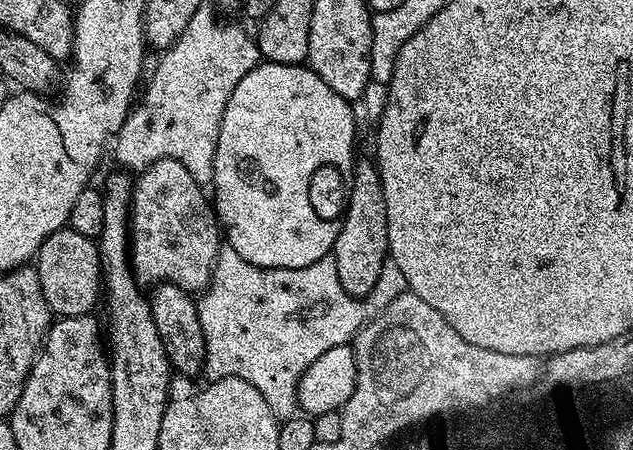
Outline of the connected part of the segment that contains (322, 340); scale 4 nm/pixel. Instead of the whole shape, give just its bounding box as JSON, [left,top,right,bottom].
[196,246,407,417]

